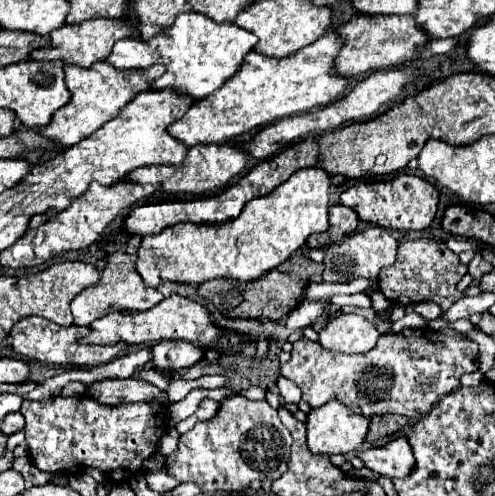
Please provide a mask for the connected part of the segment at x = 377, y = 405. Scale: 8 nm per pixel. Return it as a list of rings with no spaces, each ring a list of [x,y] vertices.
[[[421,328],[381,334],[377,346],[365,354],[337,354],[325,350],[319,342],[301,338],[293,344],[291,360],[279,364],[279,374],[295,382],[303,392],[303,400],[313,408],[339,400],[355,414],[369,418],[375,414],[423,418],[439,398],[461,386],[459,380],[465,372],[475,372],[477,368],[475,342]]]

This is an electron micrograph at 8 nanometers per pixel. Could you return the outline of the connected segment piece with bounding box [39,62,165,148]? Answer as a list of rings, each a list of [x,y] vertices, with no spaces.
[[[97,62],[91,68],[65,64],[63,70],[65,70],[65,84],[73,94],[71,102],[63,106],[61,110],[57,110],[51,124],[39,132],[53,138],[59,146],[69,148],[81,138],[87,138],[89,134],[93,134],[99,126],[103,126],[103,122],[109,122],[111,118],[115,118],[115,114],[119,114],[119,110],[127,106],[127,102],[131,102],[135,94],[151,90],[151,82],[163,76],[165,68],[151,66],[145,70],[115,70],[113,66],[107,66],[107,62]]]

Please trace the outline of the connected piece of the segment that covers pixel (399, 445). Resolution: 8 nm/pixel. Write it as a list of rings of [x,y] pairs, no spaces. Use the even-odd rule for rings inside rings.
[[[405,436],[377,448],[359,452],[359,458],[369,470],[375,470],[389,478],[405,478],[415,466],[415,456],[411,454],[411,444]]]

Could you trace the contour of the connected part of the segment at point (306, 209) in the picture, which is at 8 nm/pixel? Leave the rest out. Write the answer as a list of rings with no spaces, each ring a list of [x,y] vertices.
[[[319,168],[297,170],[271,194],[253,198],[241,214],[223,224],[175,224],[161,234],[143,236],[139,246],[137,272],[151,288],[165,284],[203,284],[215,278],[253,282],[267,270],[283,264],[307,238],[327,230],[329,176]]]

